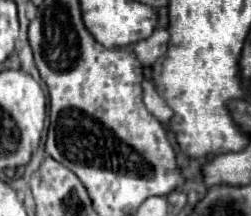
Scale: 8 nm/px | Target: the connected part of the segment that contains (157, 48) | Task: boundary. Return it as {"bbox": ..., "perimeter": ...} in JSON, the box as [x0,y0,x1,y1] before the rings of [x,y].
{"bbox":[133,29,169,67],"perimeter":[[[155,29],[151,37],[135,43],[133,49],[135,49],[135,55],[139,57],[139,61],[145,67],[151,67],[161,55],[165,55],[167,45],[169,45],[169,33],[167,33],[167,29]]]}

